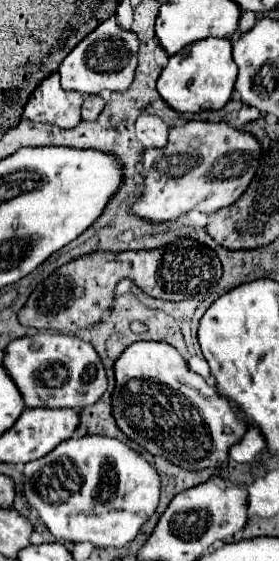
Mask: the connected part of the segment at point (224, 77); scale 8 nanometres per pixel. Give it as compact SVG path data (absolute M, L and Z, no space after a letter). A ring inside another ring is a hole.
M209 37L183 47L183 51L169 57L167 67L157 79L157 91L163 101L177 113L217 111L227 105L237 79L237 65L231 57L231 41Z

